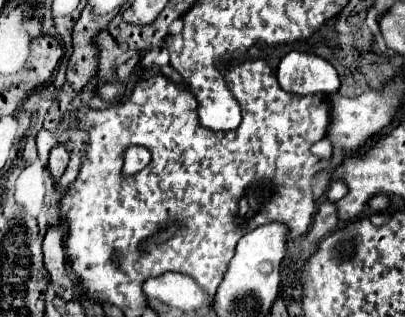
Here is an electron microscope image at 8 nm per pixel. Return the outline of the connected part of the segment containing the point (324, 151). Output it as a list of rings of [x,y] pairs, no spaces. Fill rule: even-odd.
[[[323,138],[323,140],[319,140],[319,142],[315,142],[315,144],[311,146],[311,152],[313,152],[317,158],[321,158],[321,160],[331,160],[333,146],[331,146],[331,142],[329,142],[327,138]]]

